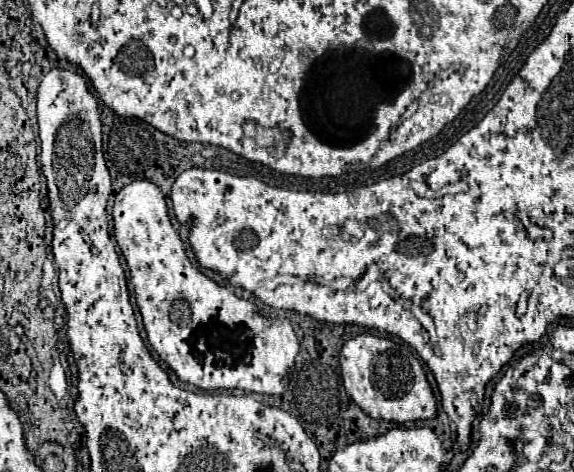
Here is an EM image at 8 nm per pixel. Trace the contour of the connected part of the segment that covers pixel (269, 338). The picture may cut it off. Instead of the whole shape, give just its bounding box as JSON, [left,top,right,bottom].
[112,181,300,395]

